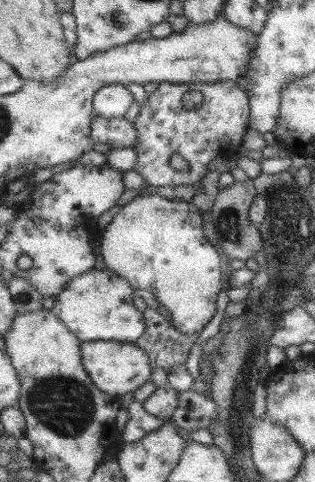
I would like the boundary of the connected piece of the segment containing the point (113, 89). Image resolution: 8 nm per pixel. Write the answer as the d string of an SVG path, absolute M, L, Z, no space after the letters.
M115 83L105 86L96 94L93 104L98 116L104 118L124 118L132 116L138 109L135 94L125 83Z

